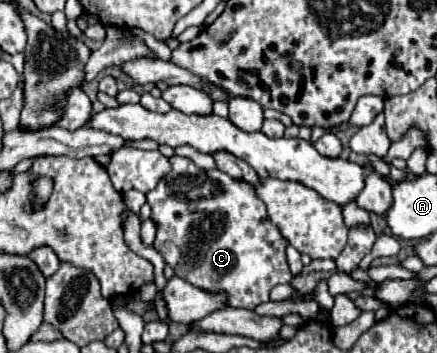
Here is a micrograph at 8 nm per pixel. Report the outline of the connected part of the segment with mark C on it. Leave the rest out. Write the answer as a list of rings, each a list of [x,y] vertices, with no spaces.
[[[173,156],[171,166],[171,172],[157,184],[157,188],[147,192],[147,202],[151,204],[151,218],[157,222],[157,236],[153,246],[175,270],[175,276],[205,292],[223,294],[225,306],[247,310],[253,310],[257,304],[267,302],[273,286],[291,282],[293,274],[287,266],[285,256],[289,242],[269,220],[267,208],[253,186],[249,186],[245,180],[231,178],[219,168],[197,168],[189,158],[181,156]]]

